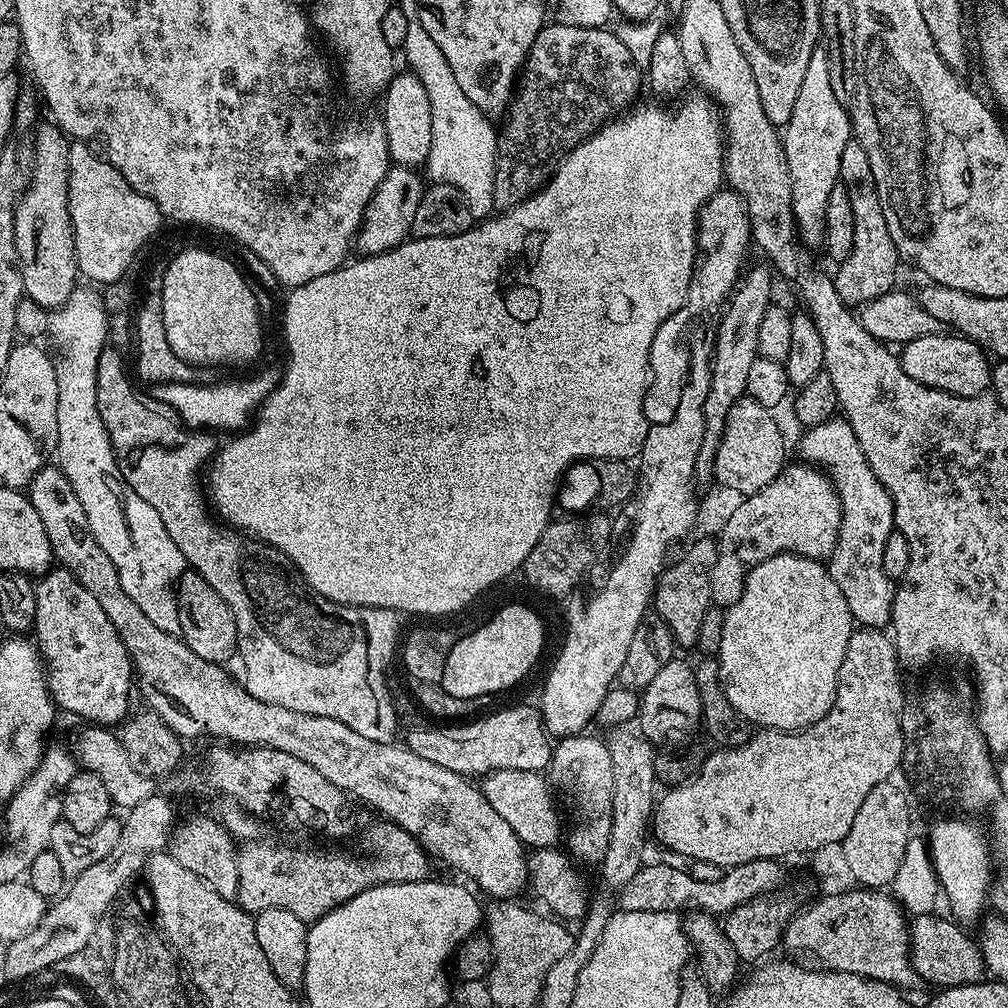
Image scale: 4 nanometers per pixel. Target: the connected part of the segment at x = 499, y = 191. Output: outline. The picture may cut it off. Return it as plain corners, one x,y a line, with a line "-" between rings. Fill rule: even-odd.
545,23
530,46
528,58
514,84
514,95
503,117
504,125
501,123
498,128
494,170
496,208
513,208
521,200
539,192
552,175
557,161
577,148
597,128
637,103
640,80
642,84
641,69
631,60
630,51
619,41
615,31

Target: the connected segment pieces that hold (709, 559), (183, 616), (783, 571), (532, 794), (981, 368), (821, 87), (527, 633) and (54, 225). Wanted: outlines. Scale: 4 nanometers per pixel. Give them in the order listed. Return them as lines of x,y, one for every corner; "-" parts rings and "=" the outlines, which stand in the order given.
715,539
695,540
687,545
689,548
681,554
680,560
673,559
665,567
659,582
656,583
654,597
655,615
662,622
666,622
672,639
681,649
697,647
702,618
708,613
708,609
713,607
710,578
714,574
714,562
718,562
718,543
=
188,570
176,585
176,597
180,623
178,635
184,644
190,646
190,650
194,650
194,654
198,654
198,658
206,662
223,665
228,662
224,660
230,659
231,656
233,659
238,652
238,630
234,614
230,606
226,606
222,594
218,594
218,590
214,590
214,586
210,586
210,582
206,582
206,578
199,576
195,570
=
783,552
774,558
766,558
766,562
754,566
744,579
742,598
738,598
738,602
734,602
724,612
722,646
718,653
718,659
720,662
720,684
724,687
724,693
730,706
734,706
734,710
738,710
738,714
742,714
748,719
749,724
759,726
761,729
775,728
777,732
799,732
801,728
809,728
811,724
816,724
832,708
836,697
836,683
842,666
842,658
846,654
846,646
850,642
853,631
854,621
846,606
846,598
842,598
842,590
838,590
838,582
834,582
834,578
830,578
827,567
821,561
811,560
805,556
796,556
793,552
=
494,770
479,781
478,787
486,802
494,806
495,812
502,814
502,818
510,822
521,844
535,850
554,848
561,843
562,828
560,832
560,820
556,817
555,806
552,805
554,792
549,781
541,773
526,770
=
943,331
929,336
914,338
899,349
900,365
914,382
922,382
931,388
949,392
955,396
982,396
989,391
992,382
993,365
988,364
990,356
981,345
967,340
959,334
947,334
=
817,46
814,54
810,54
806,75
802,78
798,98
794,101
794,114
790,114
790,122
782,128
786,166
790,166
790,194
796,230
805,245
820,246
824,243
826,202
830,199
830,190
840,183
842,150
846,150
853,136
849,109
838,102
830,86
827,47
=
508,604
497,616
490,617
485,624
483,621
454,645
446,658
440,684
448,696
459,700
495,697
495,692
514,687
535,666
543,648
544,624
539,614
524,604
=
41,123
35,129
32,141
32,177
26,191
20,195
14,214
14,246
18,250
24,295
38,306
55,310
72,296
77,289
78,269
74,250
74,230
68,205
68,146
69,137
65,136
55,123

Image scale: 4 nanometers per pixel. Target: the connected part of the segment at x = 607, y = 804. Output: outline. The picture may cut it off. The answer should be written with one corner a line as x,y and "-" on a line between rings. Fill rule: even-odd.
581,734
555,741
550,765
550,784
568,799
572,811
572,829
566,832
566,851
577,865
599,865
606,854
612,829
612,791
614,766
610,766
610,750
603,739
-
560,791
560,792
559,792

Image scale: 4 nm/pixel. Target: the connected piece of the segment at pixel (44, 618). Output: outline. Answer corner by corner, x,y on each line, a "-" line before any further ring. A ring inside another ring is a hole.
56,566
35,581
36,586
36,627
34,643
46,665
48,690
56,701
57,709
73,712
84,722
96,726
116,726
129,715
128,699
134,696
134,669
132,658
126,646
114,630
114,622
106,618
106,610
98,606
94,594
78,582
74,574

